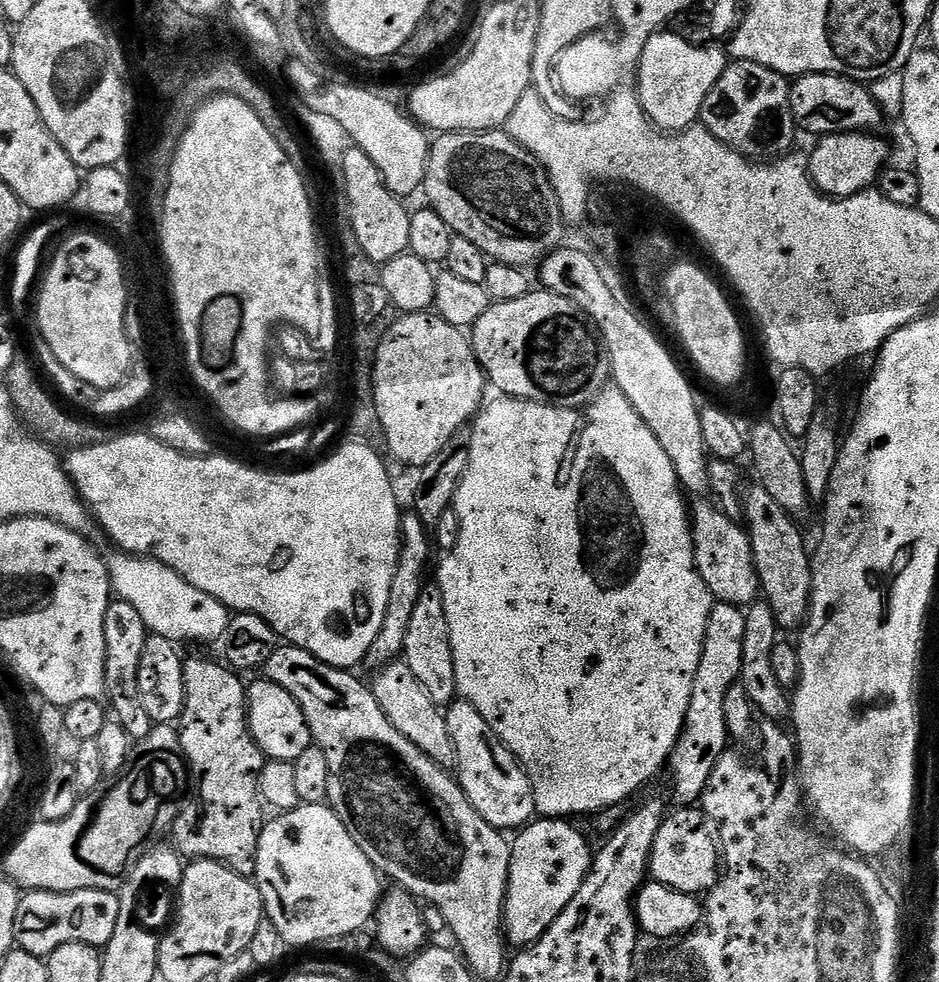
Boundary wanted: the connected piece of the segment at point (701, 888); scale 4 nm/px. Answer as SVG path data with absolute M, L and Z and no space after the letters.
M680 810L677 816L669 815L658 830L652 843L652 856L648 859L650 876L662 886L681 891L682 894L699 897L714 887L722 871L718 848L711 839L700 832L688 829L687 811Z

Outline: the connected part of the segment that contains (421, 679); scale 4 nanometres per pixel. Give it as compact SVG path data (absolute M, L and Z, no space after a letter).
M432 586L429 592L428 589L421 591L413 613L410 614L410 624L404 638L402 660L412 671L414 678L418 678L418 686L422 686L422 690L426 690L426 694L436 705L448 706L457 699L454 658L448 641L448 623L439 587Z

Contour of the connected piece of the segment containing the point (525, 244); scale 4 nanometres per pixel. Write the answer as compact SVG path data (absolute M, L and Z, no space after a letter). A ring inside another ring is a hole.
M504 130L445 132L437 135L428 149L422 196L428 199L427 207L442 218L452 234L474 242L474 246L478 246L489 261L498 264L512 264L516 268L527 269L528 264L539 265L544 257L565 243L566 221L560 215L560 204L548 182L548 173Z

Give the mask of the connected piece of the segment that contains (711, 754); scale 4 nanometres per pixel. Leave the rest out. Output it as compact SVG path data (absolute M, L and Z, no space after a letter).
M713 603L706 626L702 658L690 694L690 706L684 719L684 730L670 757L672 792L680 806L695 805L706 790L710 770L729 747L730 733L726 726L726 694L737 683L742 670L742 638L746 634L744 612L735 604Z

